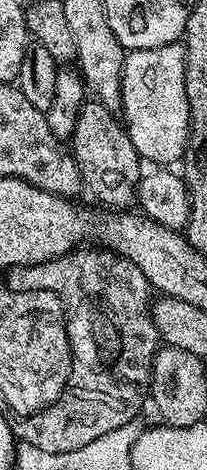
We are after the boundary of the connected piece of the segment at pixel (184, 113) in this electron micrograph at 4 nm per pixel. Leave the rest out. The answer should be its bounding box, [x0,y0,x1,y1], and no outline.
[120,43,189,167]

